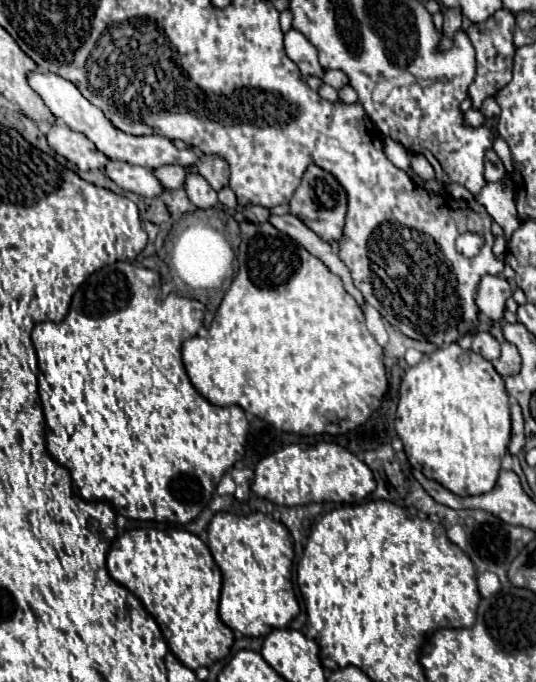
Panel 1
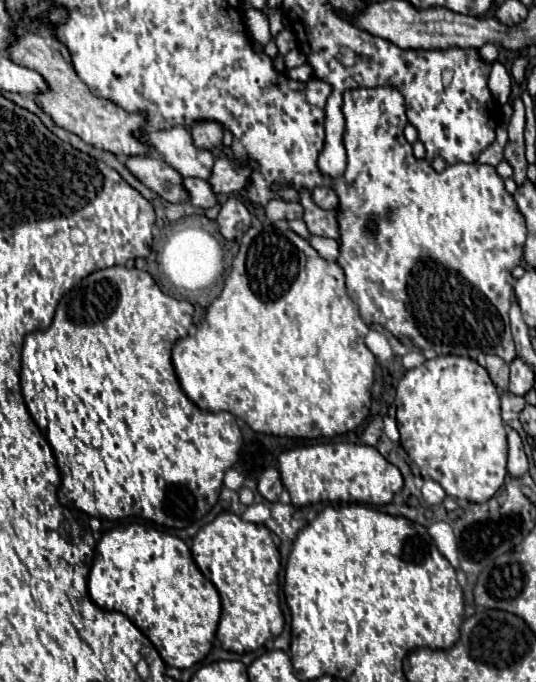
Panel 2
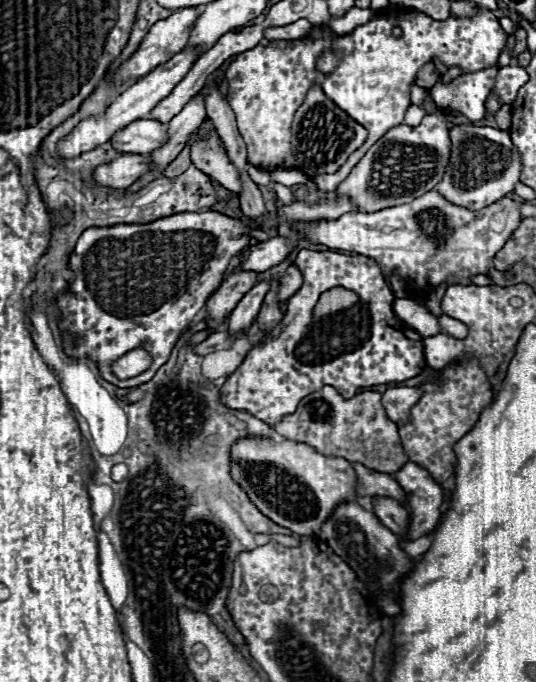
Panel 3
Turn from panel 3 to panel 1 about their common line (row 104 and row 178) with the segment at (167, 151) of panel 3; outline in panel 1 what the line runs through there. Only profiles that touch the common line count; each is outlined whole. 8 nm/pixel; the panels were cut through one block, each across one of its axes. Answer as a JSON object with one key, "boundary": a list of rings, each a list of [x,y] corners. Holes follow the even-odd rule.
{"boundary":[[[196,172],[186,174],[184,190],[186,190],[186,196],[190,198],[190,202],[198,208],[212,208],[218,204],[216,190],[212,190],[212,186],[208,186],[206,178],[200,178],[200,174],[196,174]]]}

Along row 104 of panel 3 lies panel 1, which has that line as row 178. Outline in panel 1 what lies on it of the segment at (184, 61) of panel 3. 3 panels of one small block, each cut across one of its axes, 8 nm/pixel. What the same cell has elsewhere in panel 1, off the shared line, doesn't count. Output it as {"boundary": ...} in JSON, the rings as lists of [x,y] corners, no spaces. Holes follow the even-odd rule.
{"boundary":[[[110,160],[104,166],[104,174],[114,180],[120,188],[134,192],[138,196],[158,196],[164,188],[160,186],[160,182],[154,178],[152,170],[142,168],[142,166],[132,166],[126,162],[114,162]]]}

